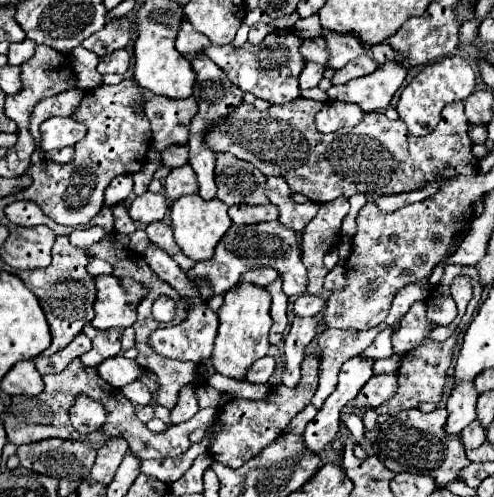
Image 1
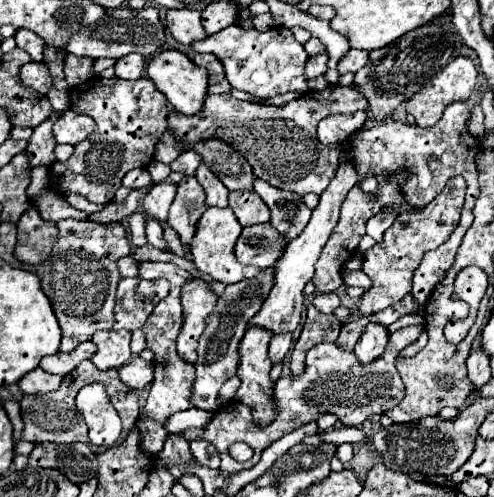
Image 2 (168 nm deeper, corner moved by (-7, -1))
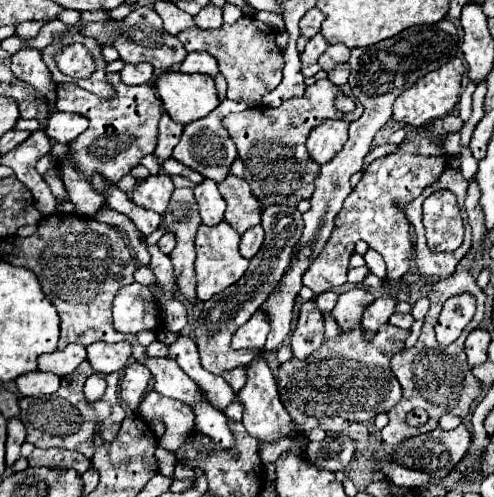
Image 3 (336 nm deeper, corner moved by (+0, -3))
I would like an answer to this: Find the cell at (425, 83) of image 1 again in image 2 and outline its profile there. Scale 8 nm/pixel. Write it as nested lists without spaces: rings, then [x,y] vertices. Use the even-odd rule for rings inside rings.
[[[458,56],[454,58],[440,74],[436,74],[420,92],[416,92],[404,106],[406,106],[406,112],[412,114],[416,118],[416,124],[426,128],[426,126],[432,126],[440,120],[442,112],[446,110],[448,104],[456,102],[456,100],[468,100],[474,86],[476,86],[476,78],[478,78],[478,70],[474,66],[474,62],[470,58],[464,58],[464,56]]]

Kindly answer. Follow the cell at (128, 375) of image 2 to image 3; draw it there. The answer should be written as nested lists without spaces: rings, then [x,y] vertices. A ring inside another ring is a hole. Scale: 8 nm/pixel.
[[[133,362],[125,368],[125,374],[121,378],[121,398],[133,412],[137,410],[137,406],[147,390],[149,380],[151,380],[151,372],[145,364]]]

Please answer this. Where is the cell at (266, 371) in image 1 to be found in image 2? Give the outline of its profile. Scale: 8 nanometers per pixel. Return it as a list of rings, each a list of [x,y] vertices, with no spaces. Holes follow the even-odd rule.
[[[282,332],[282,334],[274,334],[270,340],[270,360],[274,364],[282,362],[284,356],[290,350],[290,342],[292,342],[292,334],[290,332]]]

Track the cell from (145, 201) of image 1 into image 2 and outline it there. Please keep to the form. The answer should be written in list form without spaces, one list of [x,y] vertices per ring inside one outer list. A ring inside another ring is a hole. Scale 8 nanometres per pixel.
[[[160,182],[160,184],[152,184],[146,190],[146,194],[140,200],[140,204],[142,204],[142,210],[148,216],[152,216],[152,218],[156,218],[160,222],[166,222],[168,208],[170,208],[174,196],[176,196],[176,184]]]

